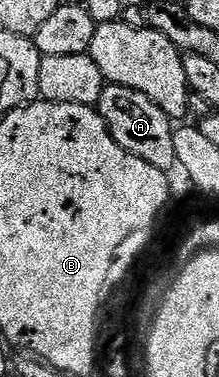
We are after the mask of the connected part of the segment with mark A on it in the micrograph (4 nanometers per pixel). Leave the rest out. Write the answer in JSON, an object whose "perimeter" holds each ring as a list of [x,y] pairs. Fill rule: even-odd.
{"perimeter":[[[112,84],[106,85],[105,91],[99,96],[96,109],[101,111],[113,139],[127,152],[131,152],[131,156],[139,156],[139,160],[147,160],[147,164],[155,164],[155,168],[166,172],[177,166],[174,123],[161,111],[159,104],[143,96],[143,92]]]}

